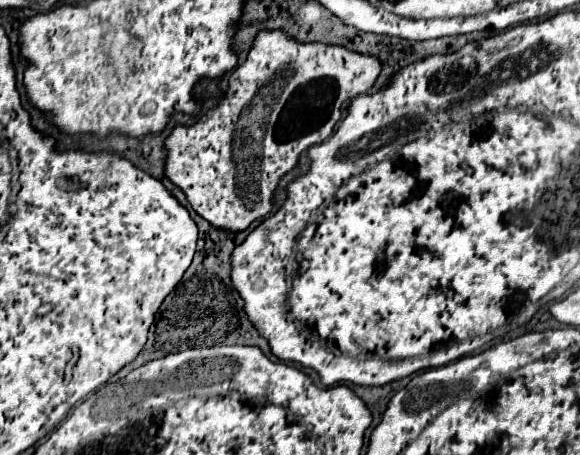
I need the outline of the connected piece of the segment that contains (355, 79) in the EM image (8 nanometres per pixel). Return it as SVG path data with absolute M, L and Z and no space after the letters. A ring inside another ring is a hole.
M260 31L256 35L256 41L254 41L254 47L250 49L248 53L248 59L244 65L238 65L230 77L228 77L228 91L226 91L226 97L222 99L222 103L218 107L214 107L212 111L206 111L192 127L176 127L172 131L172 135L164 141L166 149L168 149L168 157L166 157L166 175L172 179L172 183L176 183L184 193L188 193L188 201L190 201L190 195L192 195L192 209L194 207L210 207L210 223L216 225L216 227L222 227L222 229L228 229L228 231L242 231L246 229L250 223L254 223L256 219L262 219L264 215L268 215L268 211L272 209L272 193L280 181L280 177L290 171L296 163L298 163L298 157L302 151L306 151L308 147L312 145L318 145L318 143L324 143L332 131L334 131L334 125L338 123L340 119L340 109L346 101L366 93L376 77L380 73L380 63L378 59L374 57L364 57L364 55L358 55L354 51L348 51L344 47L336 47L336 45L324 45L324 43L296 43L292 41L286 33L282 31Z

